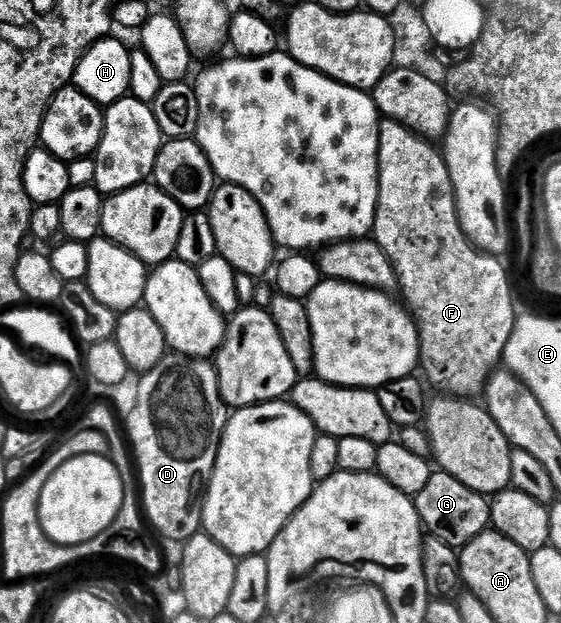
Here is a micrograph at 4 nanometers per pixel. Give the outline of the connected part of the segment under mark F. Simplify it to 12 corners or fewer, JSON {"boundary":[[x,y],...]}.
{"boundary":[[378,123],[373,241],[421,373],[485,379],[514,331],[503,259],[462,231],[429,137]]}

